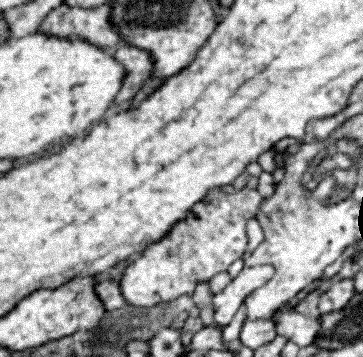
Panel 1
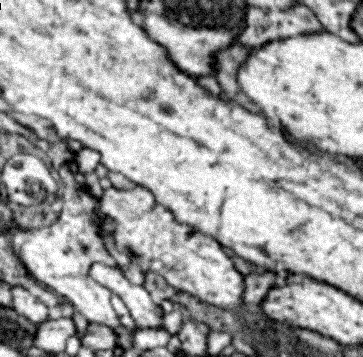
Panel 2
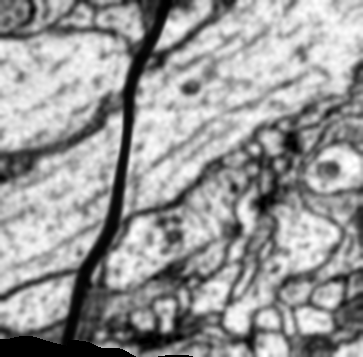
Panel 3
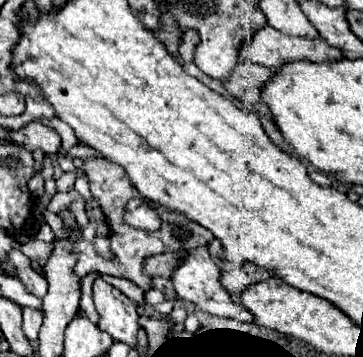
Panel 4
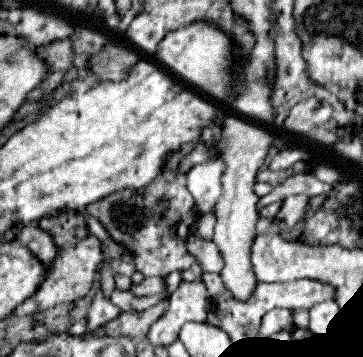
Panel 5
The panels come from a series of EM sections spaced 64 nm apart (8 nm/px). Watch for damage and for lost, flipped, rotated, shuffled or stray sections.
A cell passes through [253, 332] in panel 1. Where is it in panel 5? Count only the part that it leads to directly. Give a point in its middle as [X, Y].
[275, 322]

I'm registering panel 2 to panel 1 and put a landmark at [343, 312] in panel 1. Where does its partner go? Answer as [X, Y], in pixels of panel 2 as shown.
[18, 314]

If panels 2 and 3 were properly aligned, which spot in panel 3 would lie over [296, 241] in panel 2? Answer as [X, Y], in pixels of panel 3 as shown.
[94, 229]

